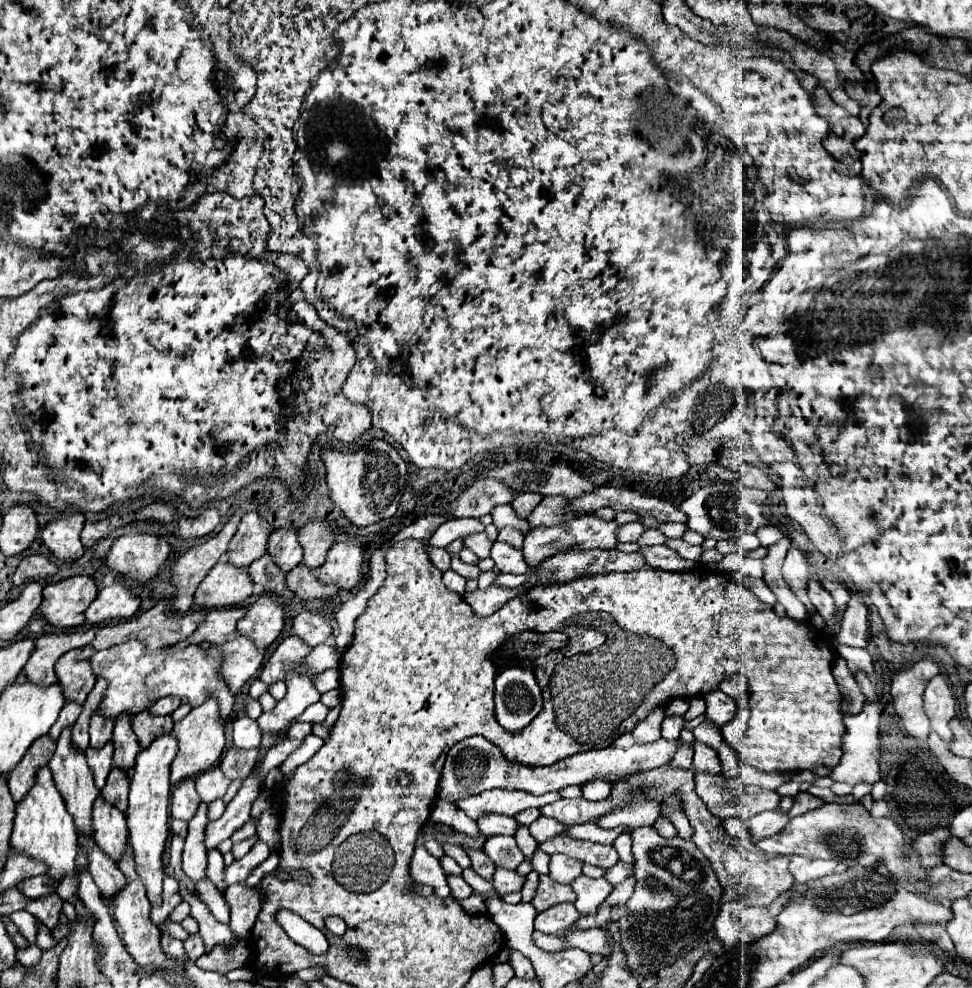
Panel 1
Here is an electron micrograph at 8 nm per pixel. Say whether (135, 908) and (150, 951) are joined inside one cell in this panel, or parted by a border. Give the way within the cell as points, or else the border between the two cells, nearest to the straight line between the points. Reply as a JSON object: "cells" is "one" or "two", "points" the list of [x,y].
{"cells":"one","points":[[131,929]]}

